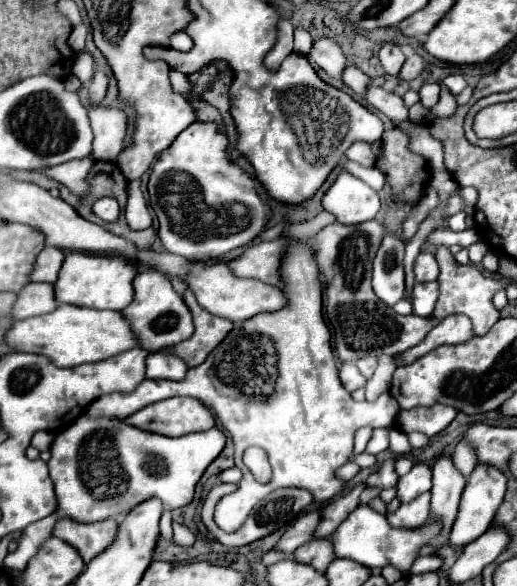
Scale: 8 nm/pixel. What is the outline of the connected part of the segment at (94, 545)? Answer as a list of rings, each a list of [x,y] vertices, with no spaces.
[[[58,519],[52,535],[76,547],[84,563],[88,563],[114,541],[116,527],[118,523],[114,519],[104,519],[98,523],[74,523],[72,519]]]

